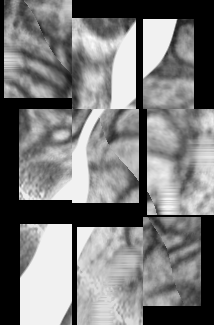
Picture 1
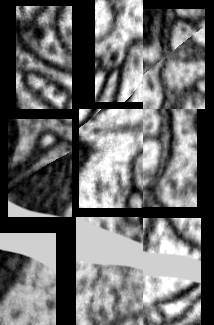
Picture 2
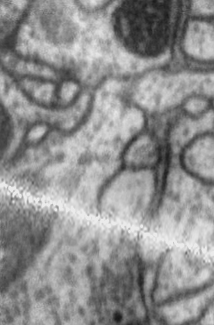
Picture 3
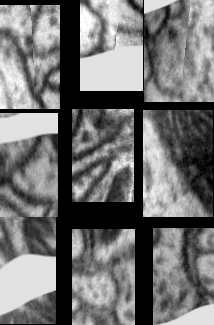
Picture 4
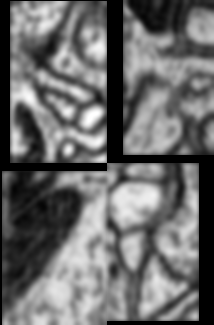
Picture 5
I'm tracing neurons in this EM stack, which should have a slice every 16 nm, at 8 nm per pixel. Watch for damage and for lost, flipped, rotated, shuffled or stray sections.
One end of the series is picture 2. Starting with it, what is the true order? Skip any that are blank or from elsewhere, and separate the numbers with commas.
2, 4, 5, 1, 3

